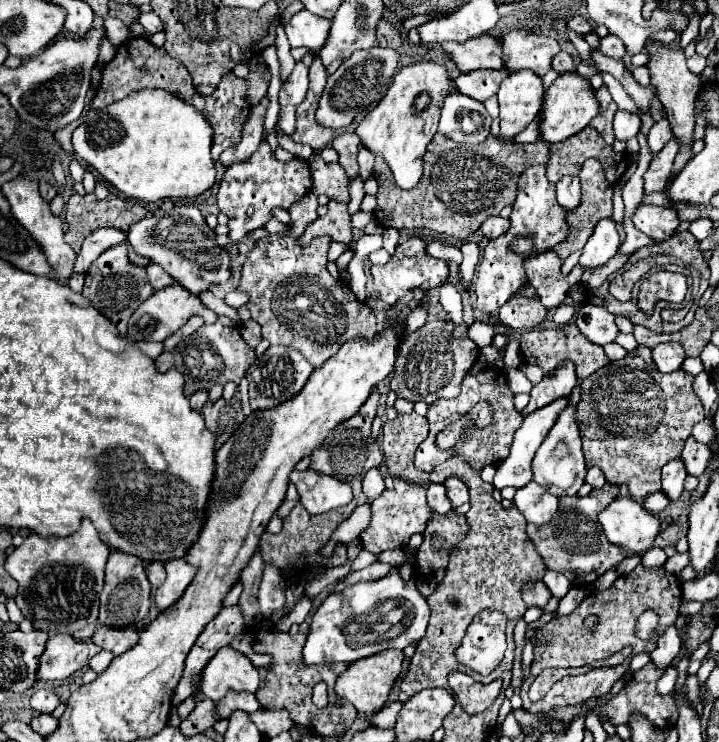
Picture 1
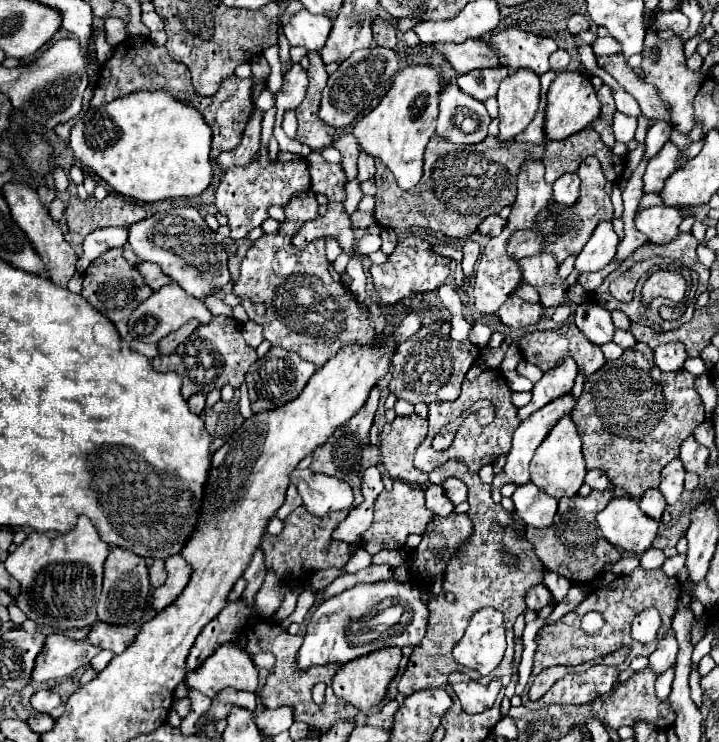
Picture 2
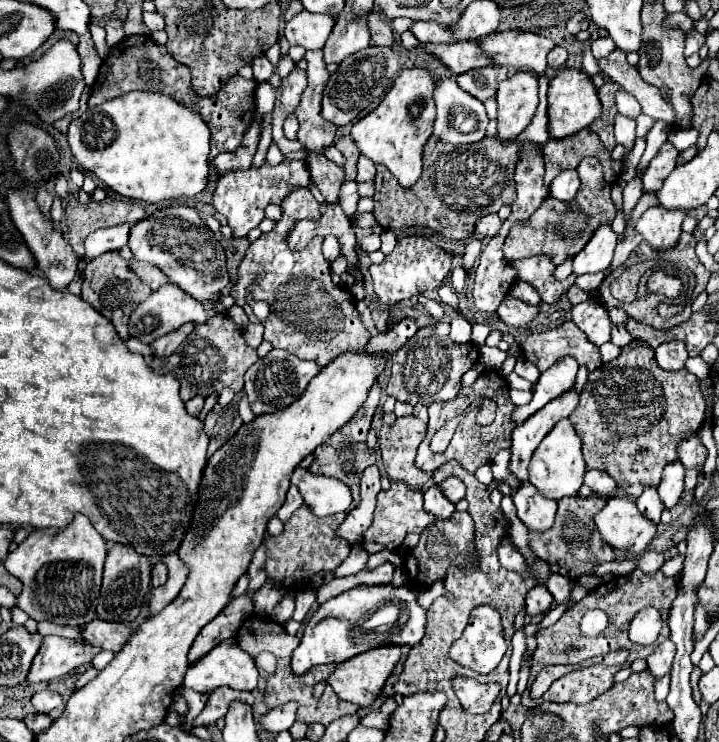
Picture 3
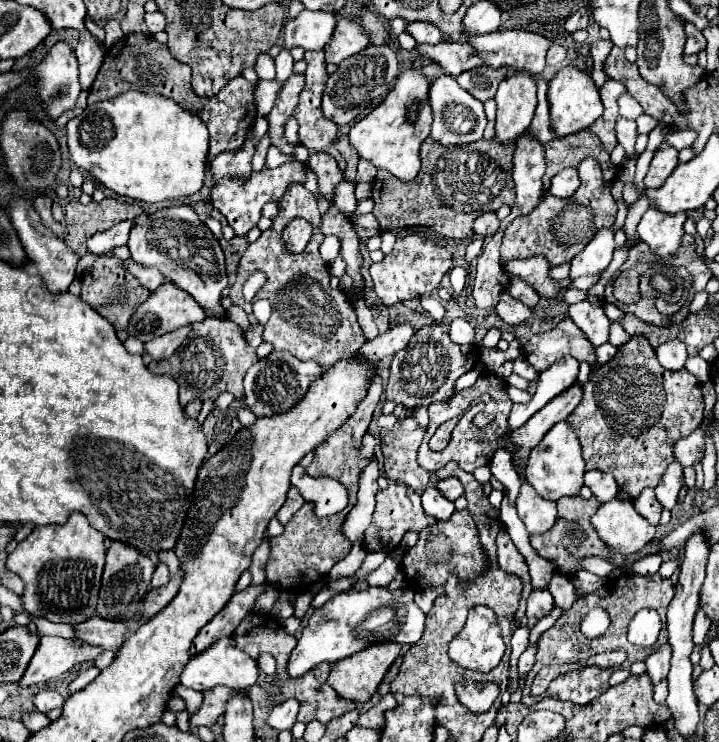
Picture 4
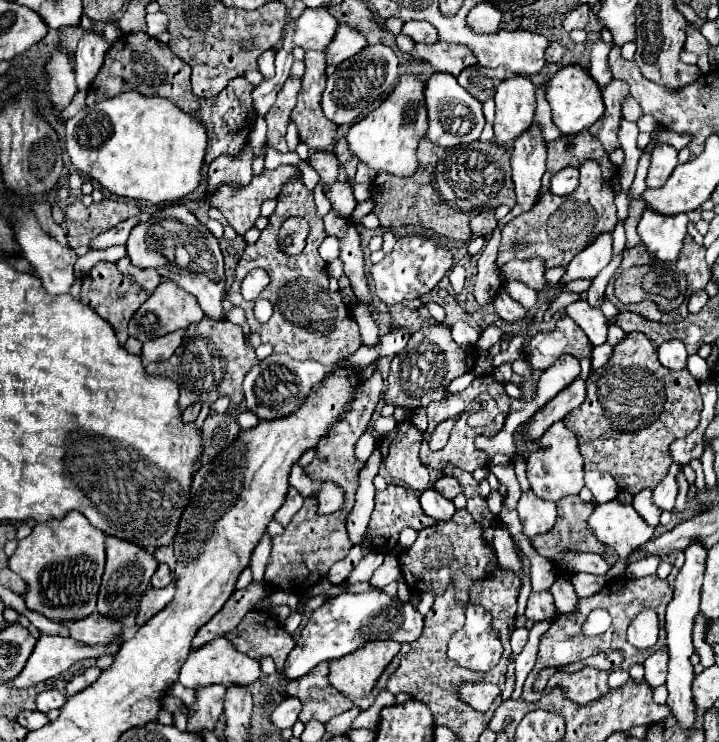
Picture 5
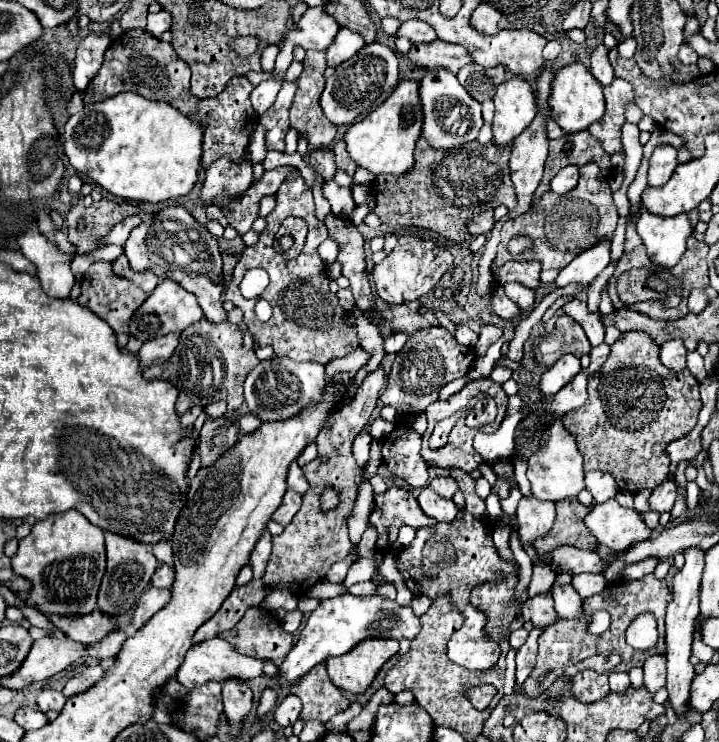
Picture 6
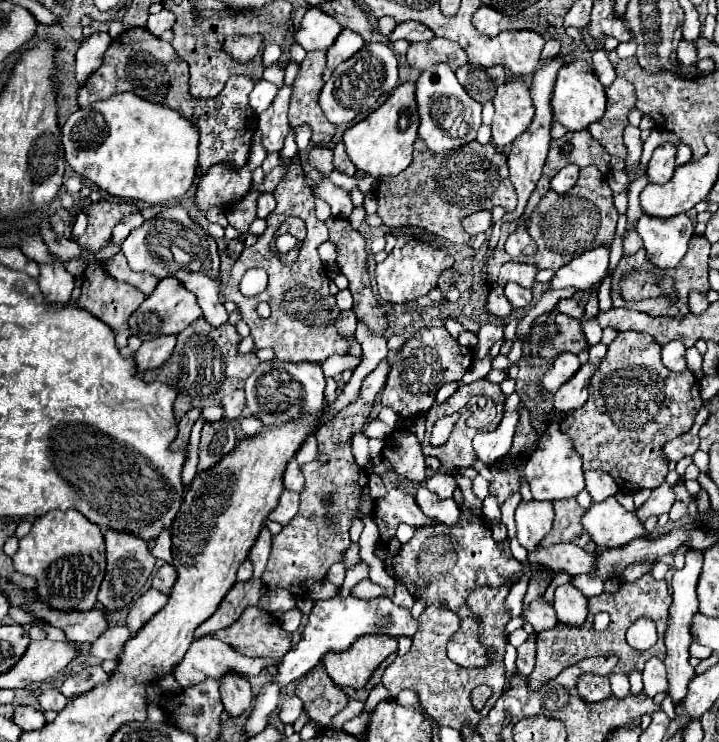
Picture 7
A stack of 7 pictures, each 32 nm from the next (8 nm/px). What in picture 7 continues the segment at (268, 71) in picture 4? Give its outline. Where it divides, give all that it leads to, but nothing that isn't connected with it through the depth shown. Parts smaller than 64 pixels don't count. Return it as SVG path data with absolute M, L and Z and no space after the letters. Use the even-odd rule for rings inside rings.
M270 44L265 46L263 52L263 63L265 67L272 65L277 62L282 54L282 49L279 45Z

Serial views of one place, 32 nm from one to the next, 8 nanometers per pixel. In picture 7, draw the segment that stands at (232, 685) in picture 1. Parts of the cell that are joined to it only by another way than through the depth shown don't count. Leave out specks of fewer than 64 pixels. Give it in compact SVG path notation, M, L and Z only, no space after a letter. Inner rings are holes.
M206 636L206 638L200 638L200 640L192 642L192 646L188 648L184 660L174 668L174 678L180 682L180 686L190 688L192 684L200 684L206 678L220 680L222 676L226 676L230 672L240 674L240 676L256 676L256 674L262 672L264 666L268 666L268 660L254 660L254 658L242 656L230 644L226 644L226 642L218 640L218 638Z

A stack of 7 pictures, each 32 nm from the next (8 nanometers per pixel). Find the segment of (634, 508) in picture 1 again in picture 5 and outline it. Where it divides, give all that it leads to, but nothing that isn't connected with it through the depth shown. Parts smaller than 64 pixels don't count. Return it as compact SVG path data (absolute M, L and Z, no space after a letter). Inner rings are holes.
M612 500L612 502L606 502L606 504L598 504L596 510L592 512L592 516L588 518L588 524L594 530L594 534L598 536L598 540L602 544L606 544L608 548L614 548L619 555L619 560L605 575L607 581L614 580L614 578L621 578L627 566L626 556L630 552L634 552L636 548L640 548L642 544L646 544L648 540L652 540L652 536L654 536L654 528L648 526L642 520L642 516L630 504L620 504L618 500Z

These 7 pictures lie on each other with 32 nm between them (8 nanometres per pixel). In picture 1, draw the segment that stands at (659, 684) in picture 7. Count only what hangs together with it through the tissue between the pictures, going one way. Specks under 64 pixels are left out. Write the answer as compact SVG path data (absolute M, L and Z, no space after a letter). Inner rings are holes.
M670 624L658 636L658 646L652 652L652 662L658 668L666 668L666 666L670 666L674 662L676 654L680 652L680 648L682 648L682 640L680 640L680 634L676 632L676 624Z

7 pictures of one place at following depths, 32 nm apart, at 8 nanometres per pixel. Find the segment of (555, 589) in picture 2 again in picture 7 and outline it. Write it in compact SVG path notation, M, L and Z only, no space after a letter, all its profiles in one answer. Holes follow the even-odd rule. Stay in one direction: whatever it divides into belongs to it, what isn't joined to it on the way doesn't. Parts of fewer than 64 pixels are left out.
M572 584L558 586L554 594L554 610L560 622L580 626L588 616L588 598L582 596Z

